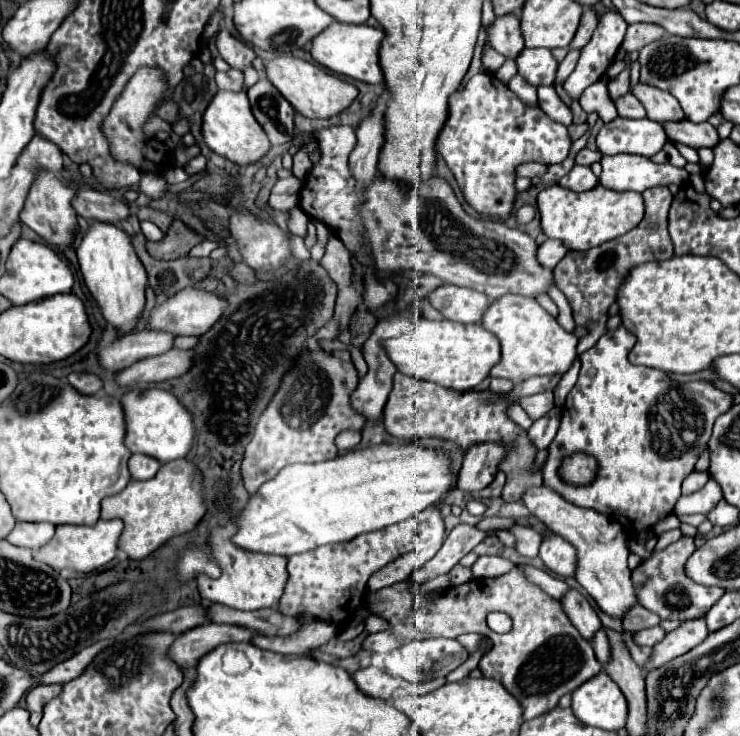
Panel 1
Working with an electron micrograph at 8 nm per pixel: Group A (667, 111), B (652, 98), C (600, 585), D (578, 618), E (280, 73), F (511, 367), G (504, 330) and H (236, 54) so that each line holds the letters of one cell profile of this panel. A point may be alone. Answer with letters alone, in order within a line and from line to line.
A B
C
D
E
F G
H

